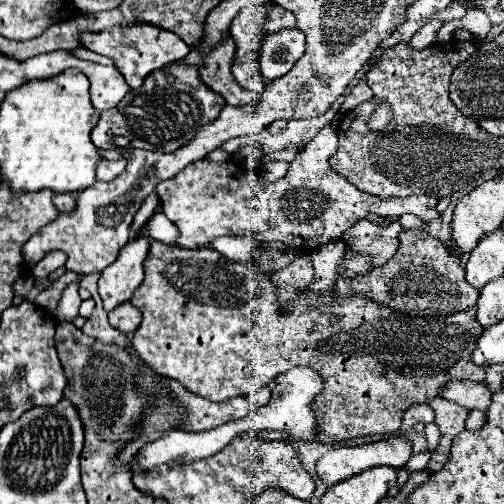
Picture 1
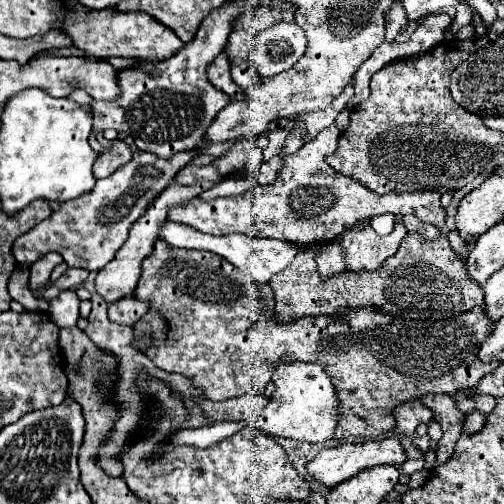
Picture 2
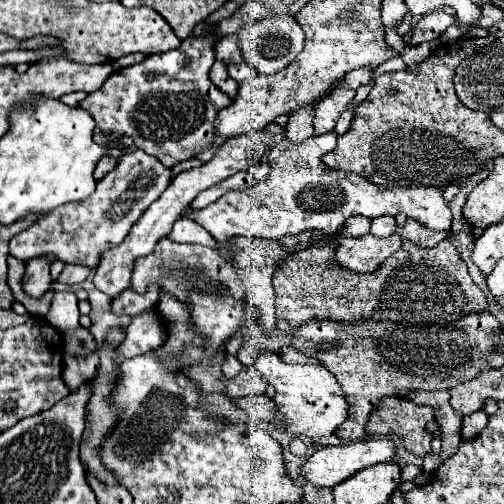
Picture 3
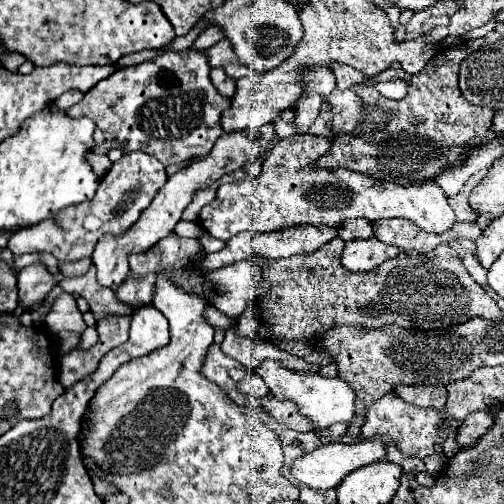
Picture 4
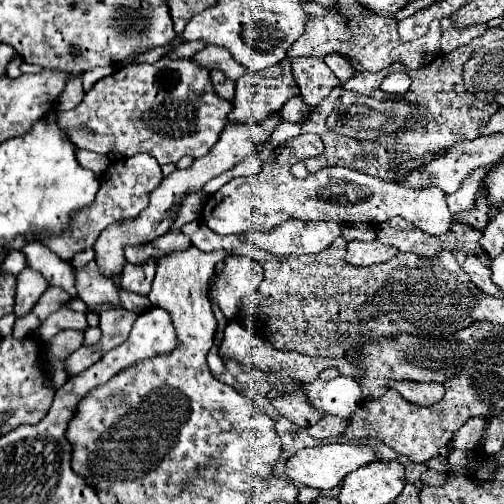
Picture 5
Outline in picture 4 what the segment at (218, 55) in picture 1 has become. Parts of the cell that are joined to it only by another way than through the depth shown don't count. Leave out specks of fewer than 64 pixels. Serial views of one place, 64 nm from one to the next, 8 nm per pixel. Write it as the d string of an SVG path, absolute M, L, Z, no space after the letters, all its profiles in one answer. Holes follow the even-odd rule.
M212 68L212 70L210 70L210 80L212 80L212 84L218 88L218 92L220 92L222 96L228 96L228 98L234 96L234 92L236 92L236 82L234 82L230 76L226 76L226 72L224 72L222 68Z

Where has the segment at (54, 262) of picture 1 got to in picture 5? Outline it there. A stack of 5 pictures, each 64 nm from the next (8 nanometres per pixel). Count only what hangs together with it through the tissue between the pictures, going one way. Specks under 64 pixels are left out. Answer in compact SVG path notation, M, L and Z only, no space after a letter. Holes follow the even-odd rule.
M24 268L18 274L18 290L16 290L16 308L14 312L18 316L28 314L34 304L40 300L40 296L48 290L48 282L44 280L44 276L40 276L40 272L32 272L32 268Z

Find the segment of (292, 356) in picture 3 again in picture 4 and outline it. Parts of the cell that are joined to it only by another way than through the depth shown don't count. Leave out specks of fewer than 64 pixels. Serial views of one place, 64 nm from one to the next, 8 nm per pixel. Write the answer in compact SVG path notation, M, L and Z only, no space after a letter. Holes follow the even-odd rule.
M336 236L312 254L262 260L264 278L270 282L272 292L266 296L268 300L256 302L254 310L262 324L264 320L272 324L272 340L280 350L298 358L316 358L318 352L306 344L310 336L340 324L356 328L380 328L388 324L400 324L402 328L446 328L462 324L472 316L500 318L496 302L472 280L458 252L448 244L440 244L428 254L400 250L396 258L386 260L376 270L350 272L340 264L345 242Z

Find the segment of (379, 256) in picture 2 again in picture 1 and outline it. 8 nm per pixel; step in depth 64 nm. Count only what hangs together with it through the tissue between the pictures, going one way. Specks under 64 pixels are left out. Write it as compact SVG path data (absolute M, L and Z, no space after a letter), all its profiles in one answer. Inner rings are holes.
M364 218L364 220L356 222L350 230L346 230L342 240L348 246L352 244L352 248L356 248L356 252L370 254L372 264L384 266L396 252L400 230L402 230L402 226L398 222L392 222L390 226L380 228L378 224L372 224Z

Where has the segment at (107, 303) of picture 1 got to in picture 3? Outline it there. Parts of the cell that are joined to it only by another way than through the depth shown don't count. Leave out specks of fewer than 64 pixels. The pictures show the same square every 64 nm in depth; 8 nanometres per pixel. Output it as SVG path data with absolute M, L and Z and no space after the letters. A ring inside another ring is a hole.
M254 132L254 134L244 134L244 136L230 138L218 148L218 152L214 154L214 158L210 162L206 162L200 168L192 168L192 170L186 170L186 172L180 172L178 176L174 176L170 186L162 192L162 196L158 200L154 200L148 206L148 210L144 212L144 216L140 216L140 220L132 226L132 230L124 238L124 242L114 246L112 250L108 250L102 256L100 266L96 268L96 274L94 274L96 288L100 292L104 292L106 296L110 296L110 298L116 298L120 292L128 290L130 288L130 280L132 280L132 264L140 256L150 254L160 238L168 236L168 232L172 230L174 220L180 218L180 212L184 208L188 208L188 204L198 196L198 192L202 192L202 190L206 190L206 188L210 188L214 184L220 184L222 180L226 180L228 176L232 176L232 174L236 174L240 170L250 170L256 164L260 164L262 154L266 152L266 148L270 144L270 138L272 136L266 134L266 132Z

